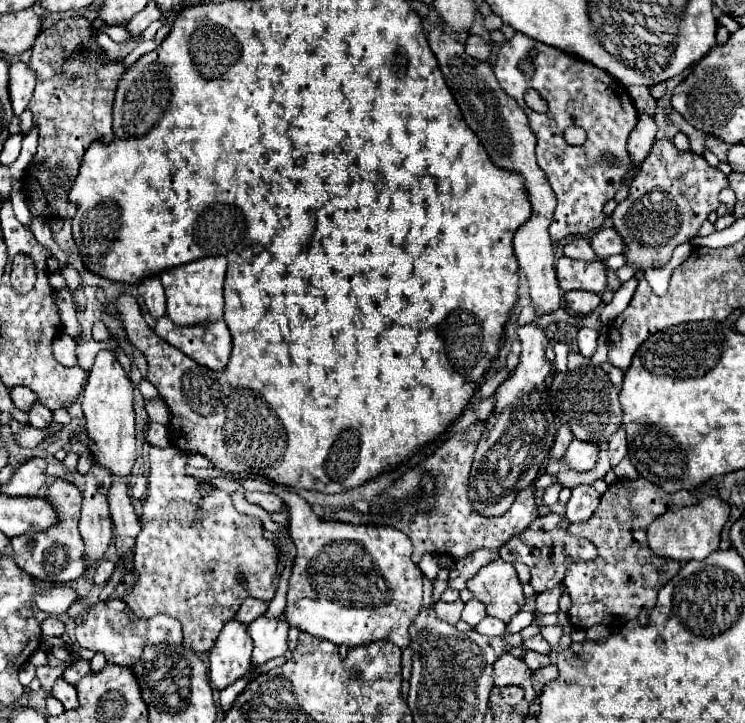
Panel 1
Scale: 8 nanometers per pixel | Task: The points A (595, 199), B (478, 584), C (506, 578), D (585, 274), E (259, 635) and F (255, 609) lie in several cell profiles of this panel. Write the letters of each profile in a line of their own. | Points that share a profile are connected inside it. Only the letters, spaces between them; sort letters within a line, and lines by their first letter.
A
B C
D
E
F

